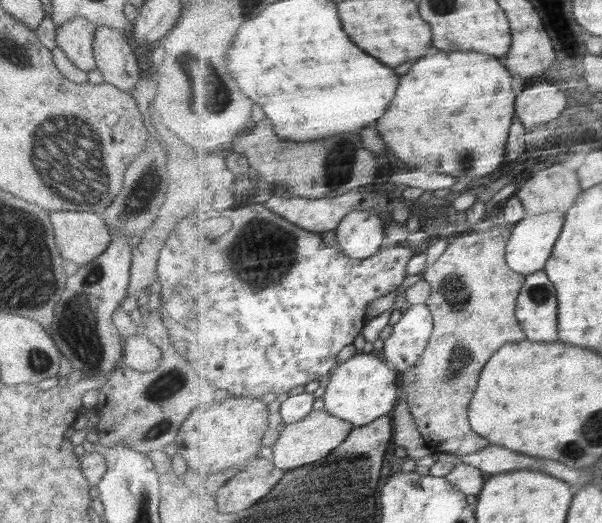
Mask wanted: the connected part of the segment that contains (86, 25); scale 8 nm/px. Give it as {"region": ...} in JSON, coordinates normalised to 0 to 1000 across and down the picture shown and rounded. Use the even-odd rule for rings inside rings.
{"region":[[[125,33],[95,52],[95,88],[113,107],[113,113],[136,136],[159,132],[154,105],[154,82],[161,50],[140,33]]]}

